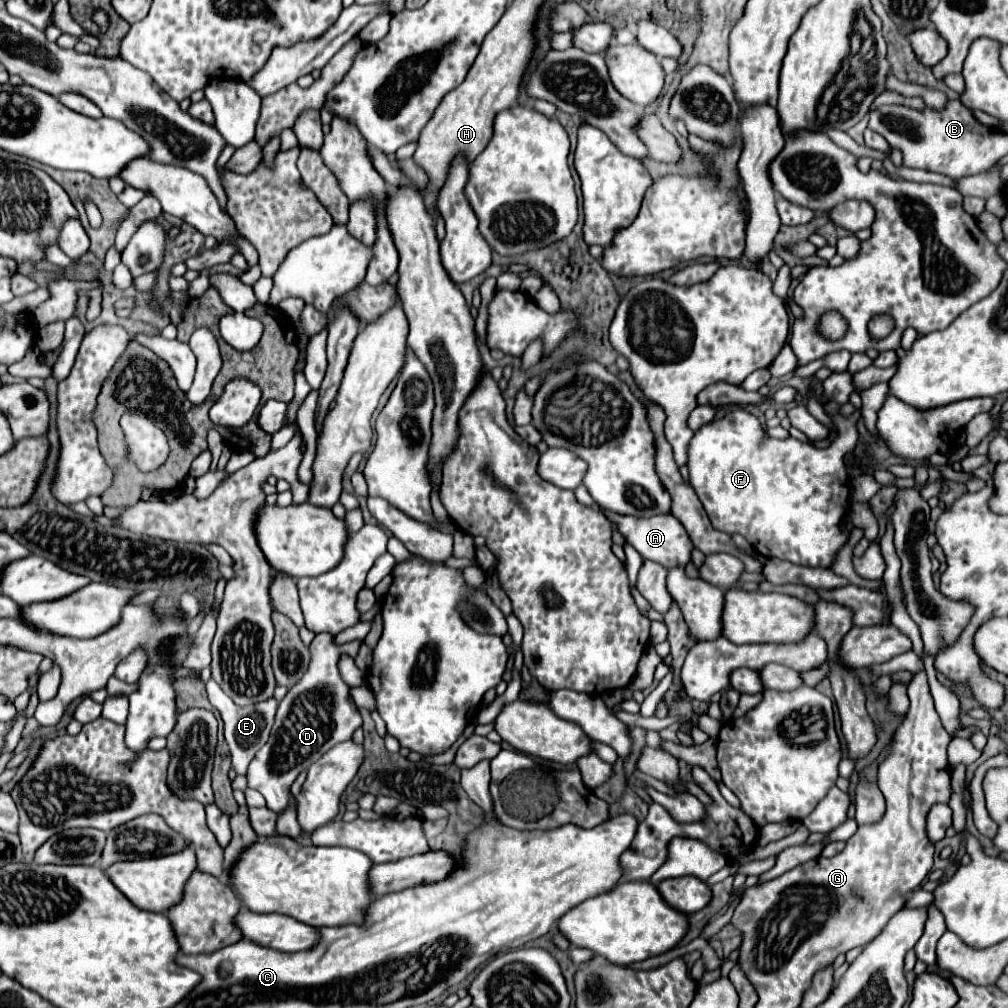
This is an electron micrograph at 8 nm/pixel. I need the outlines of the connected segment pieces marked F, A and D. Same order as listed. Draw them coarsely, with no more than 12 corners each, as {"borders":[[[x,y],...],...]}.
{"borders":[[[745,410],[701,426],[689,484],[713,528],[831,568],[849,532],[851,416],[823,450]],[[603,510],[645,560],[685,566],[693,544],[671,514]],[[313,638],[279,702],[249,788],[287,808],[291,784],[361,726],[337,666],[359,640]]]}

